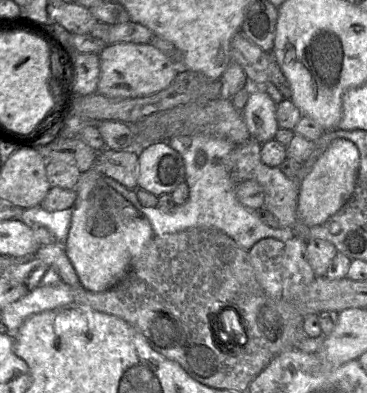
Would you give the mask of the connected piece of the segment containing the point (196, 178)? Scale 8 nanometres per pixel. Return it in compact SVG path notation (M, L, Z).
M212 135L174 136L168 143L183 158L189 197L184 204L176 205L170 212L163 212L157 207L140 207L133 203L133 206L148 219L154 236L177 233L194 227L209 227L224 232L247 251L264 238L297 238L294 227L272 228L259 218L257 209L249 209L238 201L235 193L237 183L226 167L226 157L236 146L234 143Z

